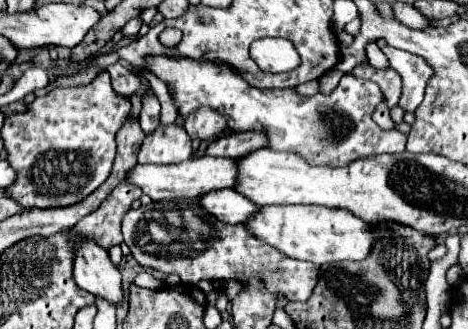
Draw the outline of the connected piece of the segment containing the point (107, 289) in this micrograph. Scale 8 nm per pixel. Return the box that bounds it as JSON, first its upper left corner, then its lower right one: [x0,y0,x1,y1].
[73,240,123,306]

